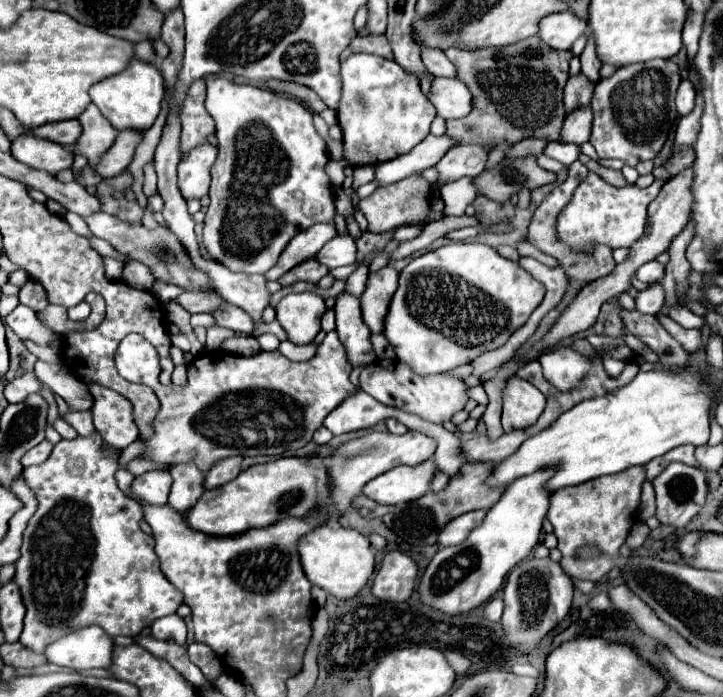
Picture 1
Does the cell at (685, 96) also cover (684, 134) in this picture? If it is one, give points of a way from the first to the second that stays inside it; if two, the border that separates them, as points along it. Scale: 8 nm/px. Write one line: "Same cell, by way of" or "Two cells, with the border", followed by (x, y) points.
Two cells, with the border (679, 116), (689, 115), (694, 110), (695, 100), (698, 97)

